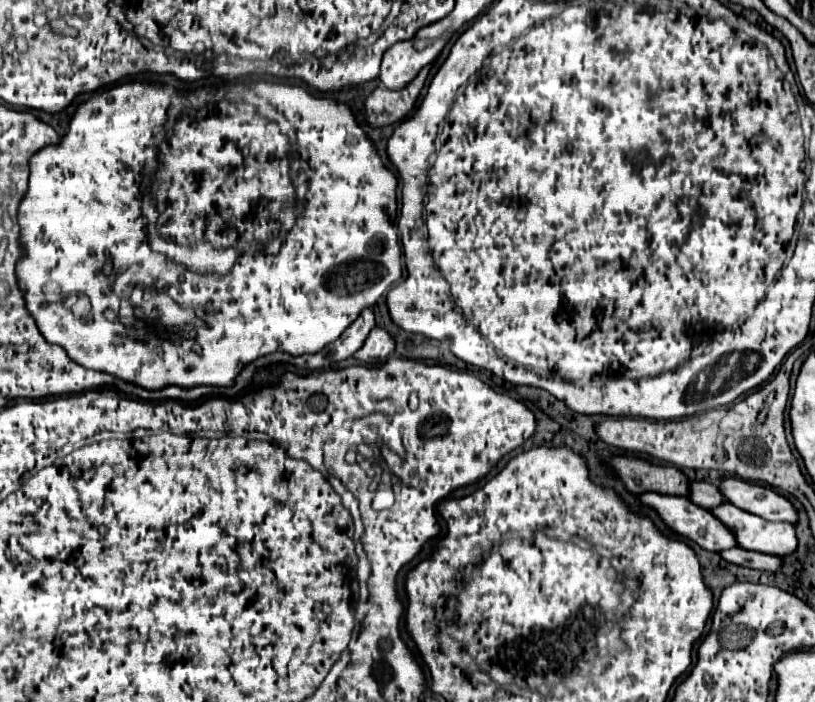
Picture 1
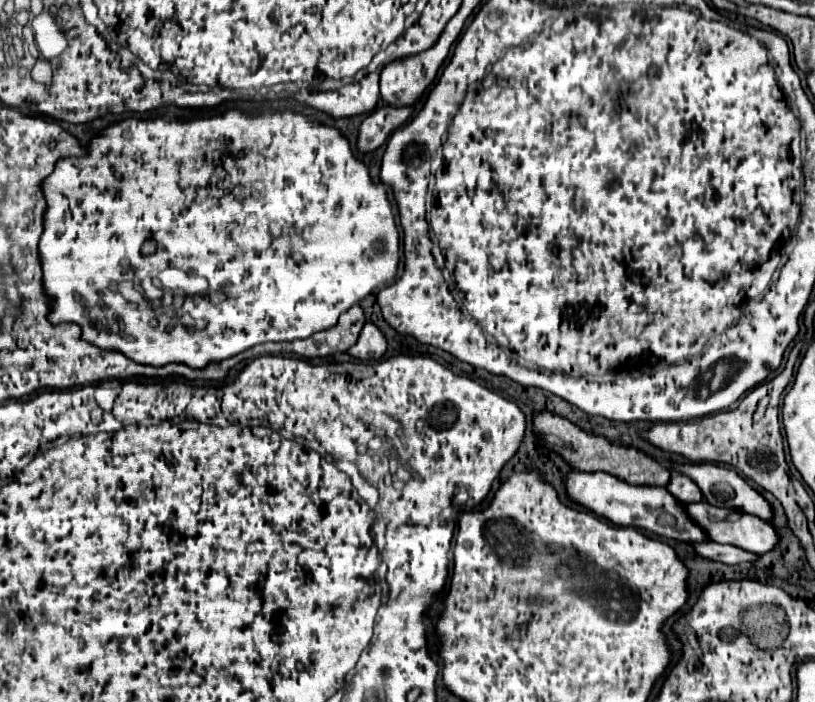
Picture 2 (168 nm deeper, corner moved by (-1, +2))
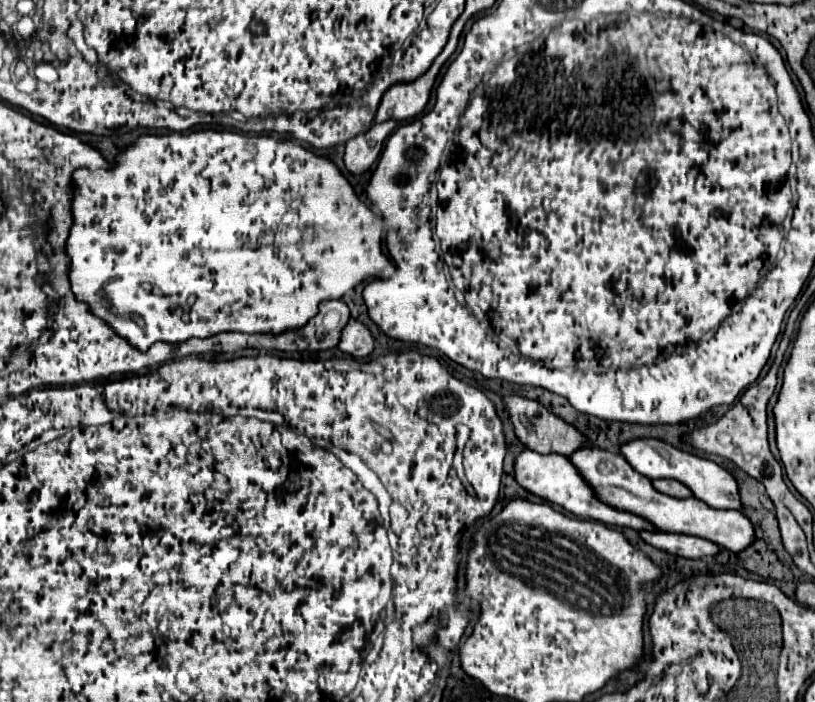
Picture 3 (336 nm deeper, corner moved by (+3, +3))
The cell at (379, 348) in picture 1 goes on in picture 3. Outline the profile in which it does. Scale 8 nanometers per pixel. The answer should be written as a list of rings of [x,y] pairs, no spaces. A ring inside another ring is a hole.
[[[350,319],[342,331],[342,339],[338,343],[338,349],[352,355],[352,357],[364,359],[374,351],[374,337],[364,323]]]

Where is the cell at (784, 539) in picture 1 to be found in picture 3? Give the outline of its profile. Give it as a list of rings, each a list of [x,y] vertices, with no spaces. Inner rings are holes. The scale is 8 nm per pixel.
[[[584,447],[584,449],[578,449],[578,453],[574,453],[570,457],[570,461],[578,467],[582,477],[586,477],[586,481],[594,487],[594,491],[602,491],[604,503],[608,503],[616,509],[622,509],[622,511],[632,511],[632,513],[644,517],[646,521],[650,521],[660,531],[702,537],[702,539],[708,539],[728,551],[734,551],[734,553],[748,549],[756,539],[752,521],[748,517],[744,517],[740,511],[712,509],[694,497],[688,497],[688,499],[666,497],[664,493],[660,493],[652,487],[650,479],[638,475],[620,453],[612,453],[612,451],[604,451],[604,449],[596,449],[596,447]]]

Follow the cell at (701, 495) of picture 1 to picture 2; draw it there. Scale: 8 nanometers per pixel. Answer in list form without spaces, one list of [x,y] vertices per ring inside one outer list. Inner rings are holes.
[[[672,474],[670,478],[670,484],[666,484],[666,490],[678,500],[678,502],[702,502],[704,496],[700,492],[700,488],[686,476],[682,474]]]

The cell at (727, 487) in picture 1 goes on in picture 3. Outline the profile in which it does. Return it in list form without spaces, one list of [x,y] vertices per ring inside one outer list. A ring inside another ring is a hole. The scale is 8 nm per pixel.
[[[634,439],[626,445],[620,447],[620,453],[626,457],[626,461],[644,477],[648,479],[660,479],[660,477],[668,477],[668,479],[676,479],[680,483],[684,483],[696,499],[708,503],[714,509],[742,509],[742,501],[740,501],[740,491],[738,491],[738,483],[736,479],[730,475],[730,471],[726,471],[724,467],[716,465],[710,459],[698,457],[694,453],[688,451],[680,451],[674,449],[672,445],[658,441],[658,439]]]

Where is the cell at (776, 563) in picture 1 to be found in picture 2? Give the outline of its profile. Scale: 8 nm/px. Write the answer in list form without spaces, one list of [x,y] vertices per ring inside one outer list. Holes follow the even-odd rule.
[[[698,542],[692,544],[694,552],[706,560],[714,560],[714,562],[722,562],[722,564],[744,564],[744,562],[754,562],[758,556],[756,554],[748,554],[740,548],[728,546],[728,544],[718,544],[718,542]]]

